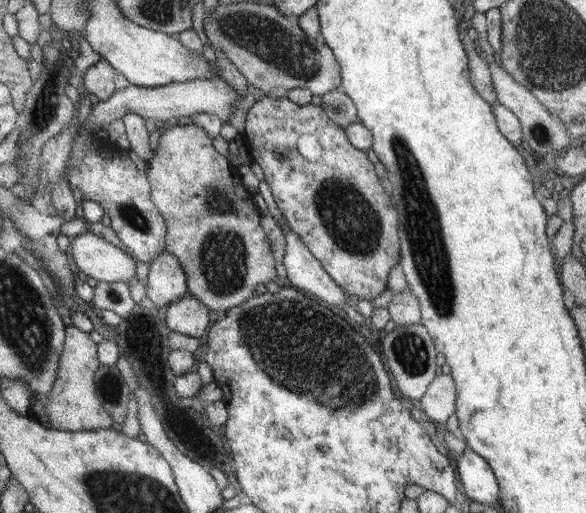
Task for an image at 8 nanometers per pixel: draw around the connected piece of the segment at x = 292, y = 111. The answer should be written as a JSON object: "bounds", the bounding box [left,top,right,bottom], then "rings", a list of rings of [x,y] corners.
{"bounds":[241,96,400,301],"rings":[[[257,96],[255,102],[246,112],[246,121],[244,129],[241,131],[242,140],[247,146],[249,160],[258,164],[262,170],[264,181],[271,189],[273,200],[280,210],[289,230],[292,230],[301,241],[301,244],[313,255],[313,258],[321,265],[321,268],[335,281],[335,285],[346,295],[353,295],[359,299],[373,301],[379,297],[386,288],[387,274],[389,270],[397,264],[400,259],[400,244],[398,241],[398,214],[397,209],[390,200],[390,196],[386,195],[379,179],[373,171],[373,165],[367,159],[365,151],[357,150],[349,144],[344,129],[331,122],[323,109],[317,105],[306,104],[299,106],[285,98],[269,98],[265,96]]]}

